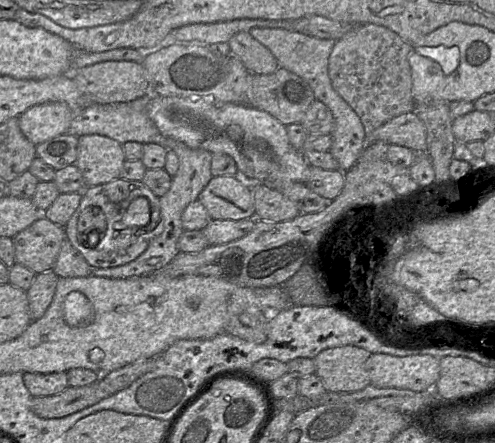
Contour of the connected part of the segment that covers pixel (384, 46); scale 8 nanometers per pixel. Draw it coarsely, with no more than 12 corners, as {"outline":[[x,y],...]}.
{"outline":[[374,24],[336,40],[329,77],[371,133],[415,109],[413,45]]}

